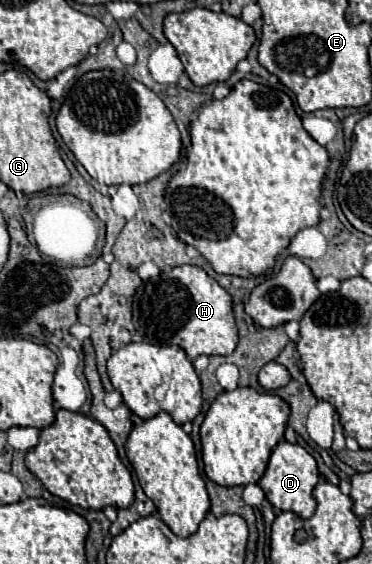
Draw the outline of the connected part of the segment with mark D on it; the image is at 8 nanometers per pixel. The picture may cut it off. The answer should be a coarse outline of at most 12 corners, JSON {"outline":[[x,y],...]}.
{"outline":[[279,441],[259,481],[279,511],[315,513],[317,461]]}

